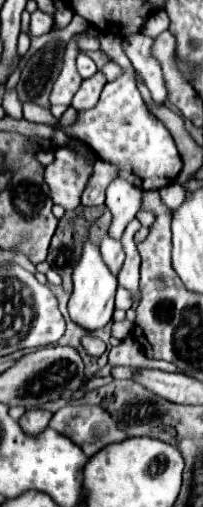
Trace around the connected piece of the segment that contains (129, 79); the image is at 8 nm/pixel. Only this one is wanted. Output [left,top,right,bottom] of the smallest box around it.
[24,32,184,190]

